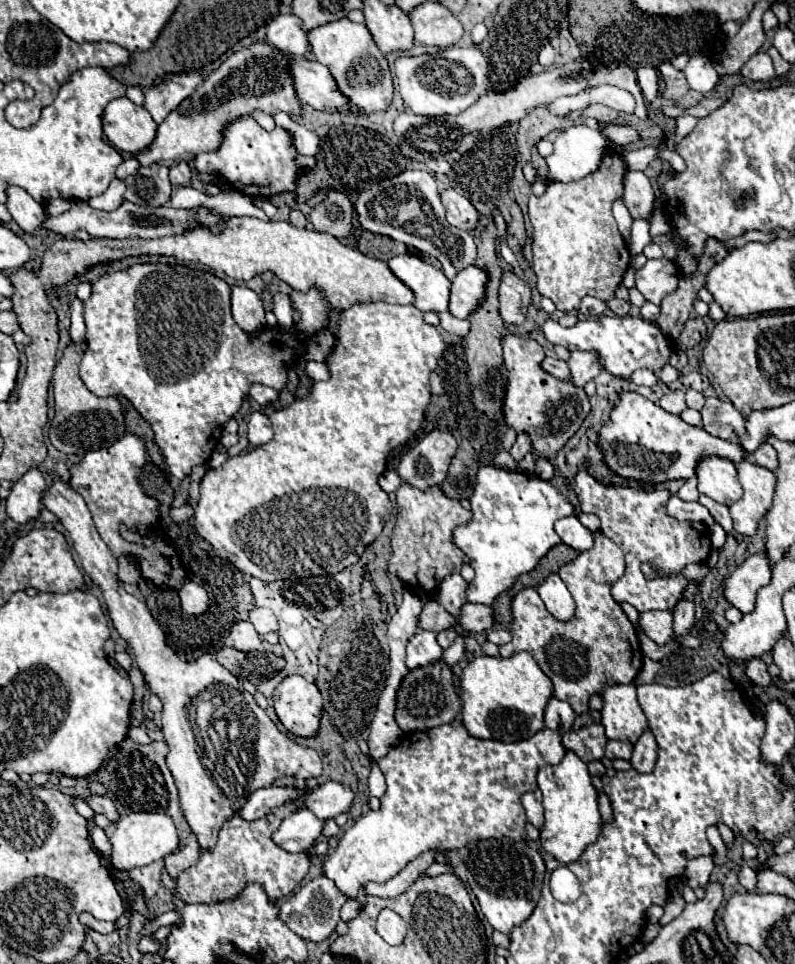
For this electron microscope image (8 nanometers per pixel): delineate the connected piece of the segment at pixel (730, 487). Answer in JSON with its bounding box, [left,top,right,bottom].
[696,457,742,505]

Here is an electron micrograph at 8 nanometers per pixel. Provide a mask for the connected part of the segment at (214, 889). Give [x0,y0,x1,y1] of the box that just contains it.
[174,813,310,903]

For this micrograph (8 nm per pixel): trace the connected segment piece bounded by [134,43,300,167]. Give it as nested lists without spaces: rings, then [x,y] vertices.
[[[254,43],[248,49],[240,49],[230,55],[206,77],[192,97],[184,99],[178,109],[174,109],[162,125],[158,125],[152,145],[134,155],[138,163],[144,167],[152,163],[172,167],[180,161],[192,161],[202,151],[216,151],[222,141],[222,127],[236,117],[250,115],[254,109],[262,109],[270,115],[276,111],[284,111],[288,115],[300,113],[300,101],[296,99],[292,77],[286,71],[286,59],[288,55],[262,43]]]

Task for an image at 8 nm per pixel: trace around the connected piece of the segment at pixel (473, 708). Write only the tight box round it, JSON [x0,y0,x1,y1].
[458,651,552,743]

